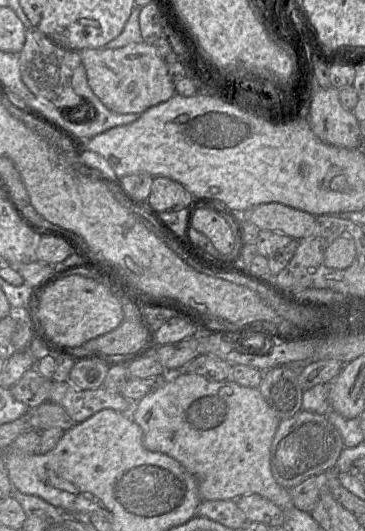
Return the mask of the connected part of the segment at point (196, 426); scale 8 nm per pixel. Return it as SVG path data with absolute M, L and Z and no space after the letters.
M179 371L170 376L167 383L158 390L144 396L134 404L130 412L131 418L141 427L143 432L143 445L150 451L164 453L178 461L196 480L199 496L202 501L206 500L236 500L245 494L259 494L280 508L293 507L290 489L279 485L273 477L271 470L270 450L274 435L280 423L275 411L262 397L258 388L241 386L233 381L212 381L203 376Z

